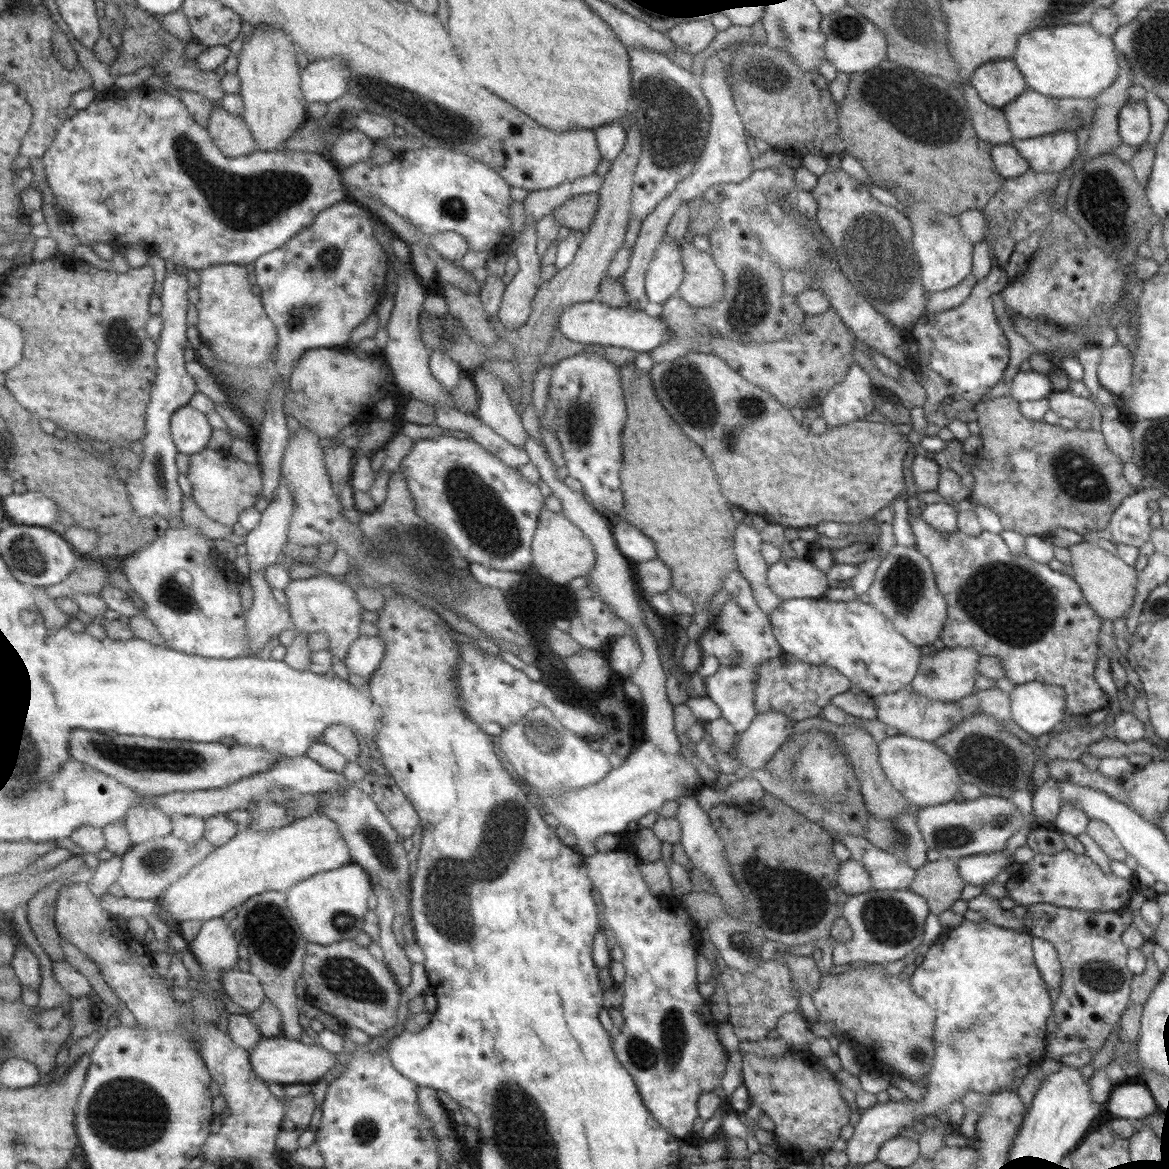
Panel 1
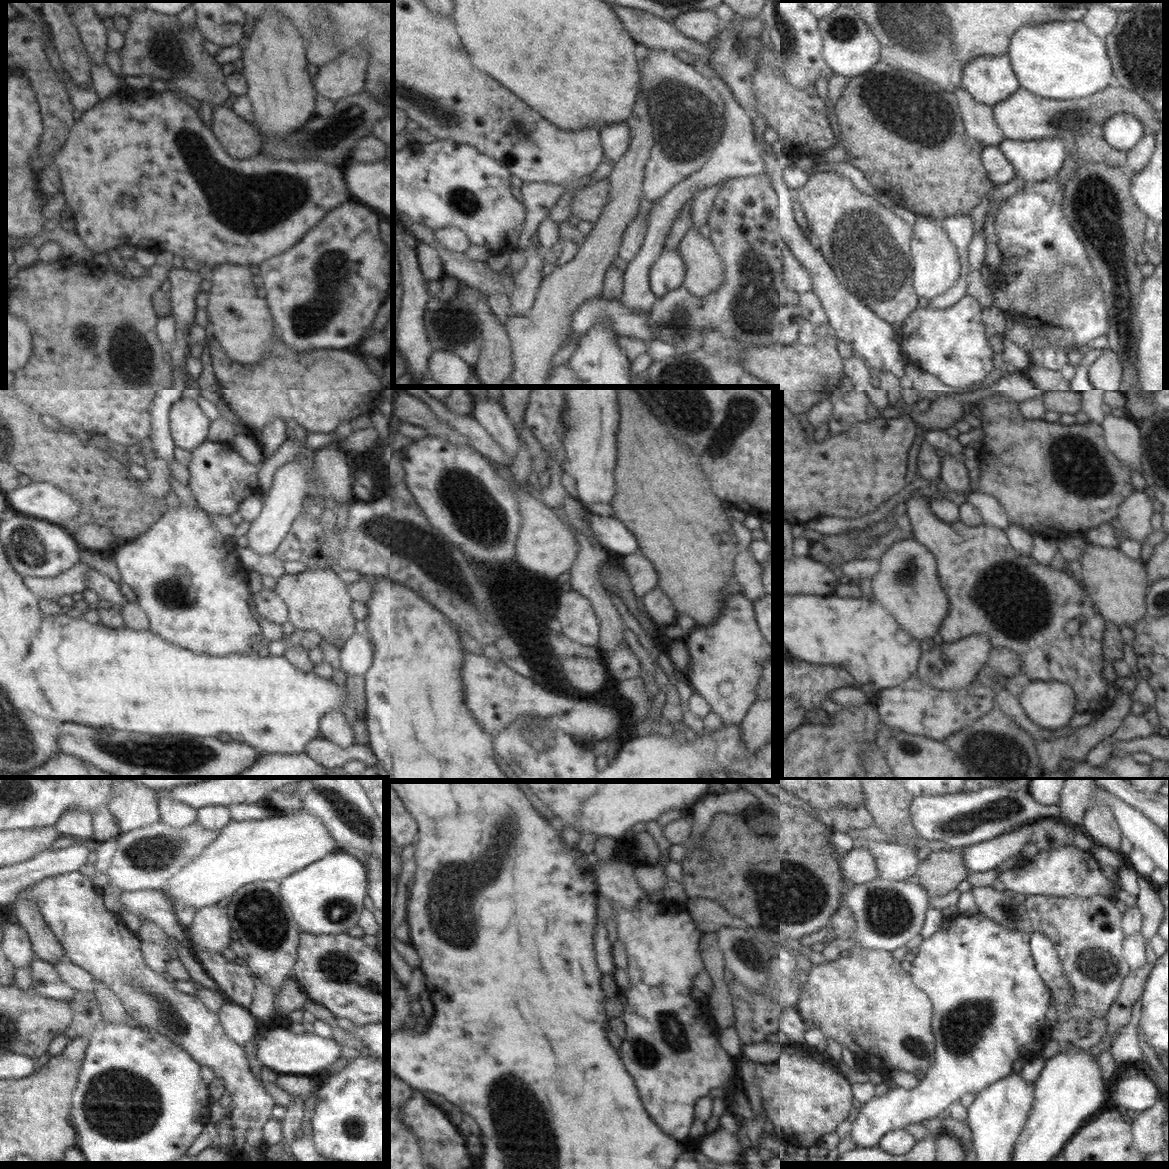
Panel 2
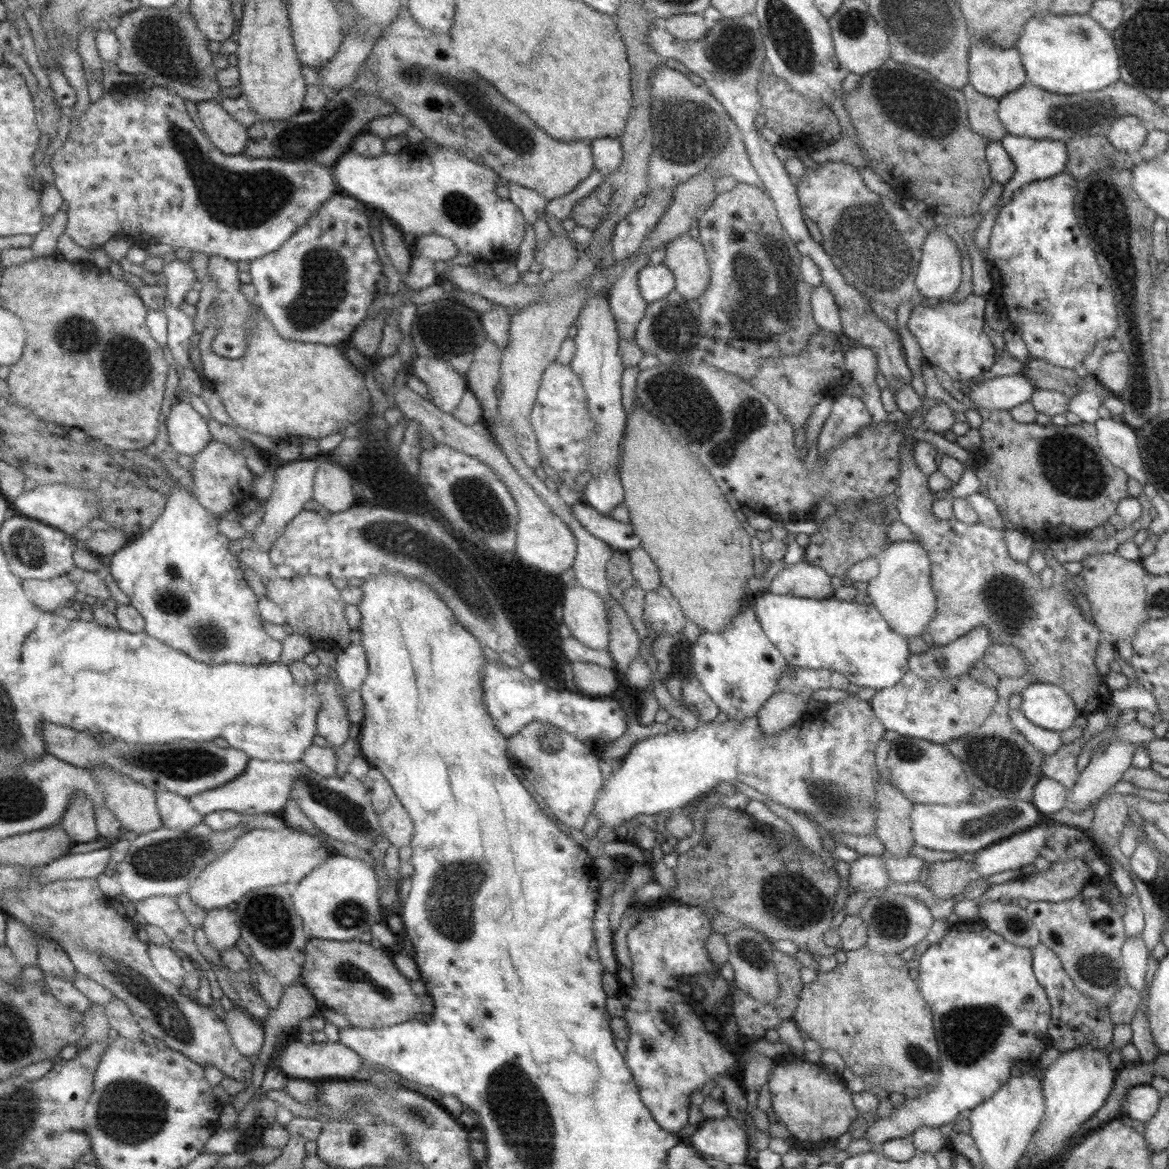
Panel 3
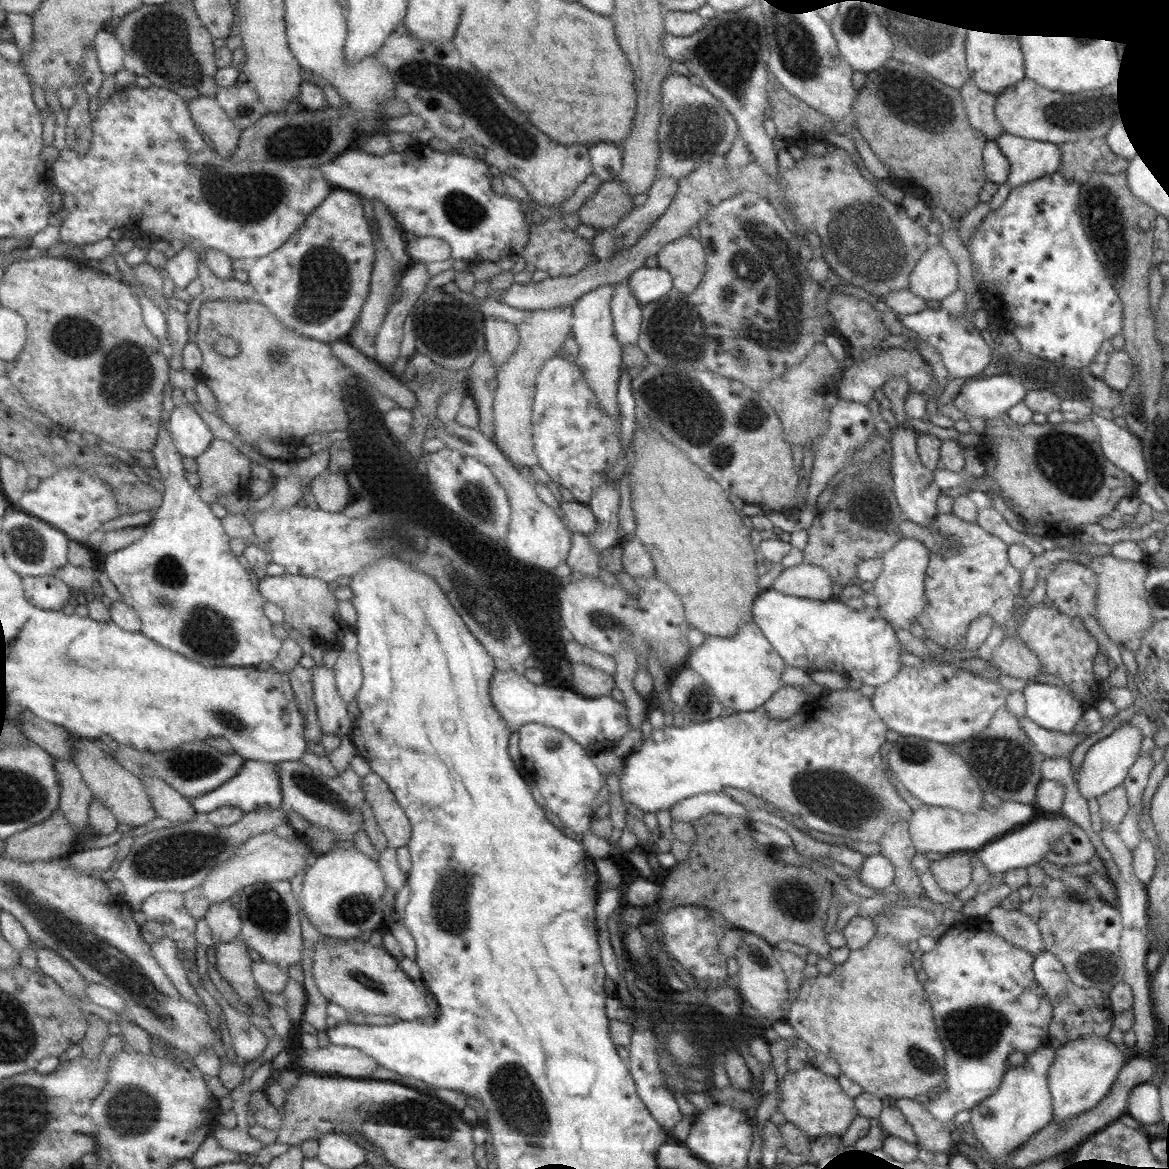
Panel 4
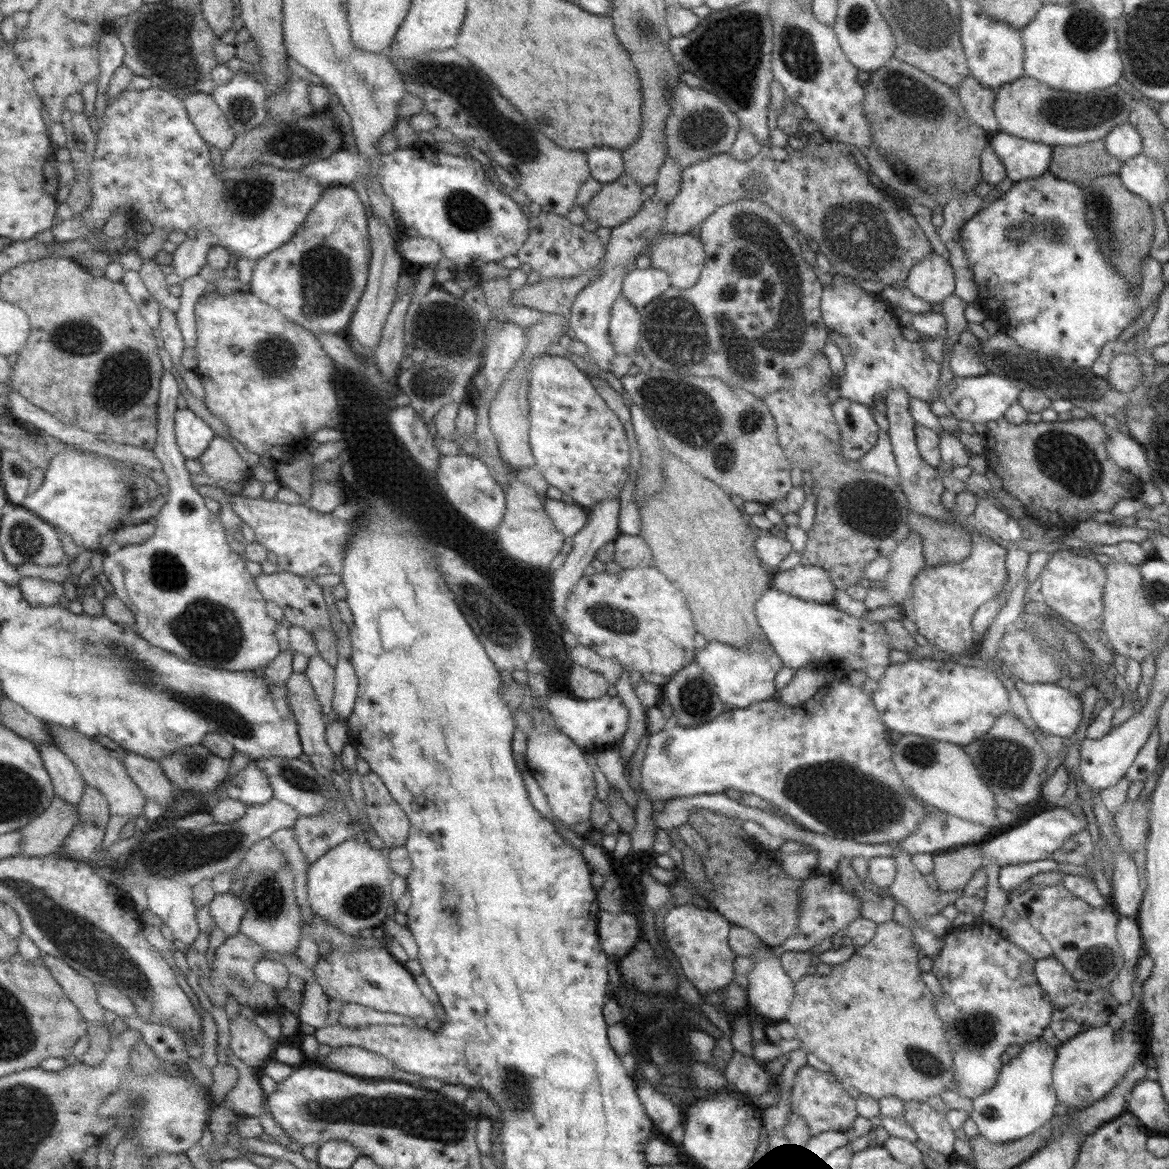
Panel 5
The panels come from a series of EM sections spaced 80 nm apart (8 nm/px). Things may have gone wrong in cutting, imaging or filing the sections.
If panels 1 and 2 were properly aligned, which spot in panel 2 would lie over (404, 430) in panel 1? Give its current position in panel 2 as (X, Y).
(396, 428)

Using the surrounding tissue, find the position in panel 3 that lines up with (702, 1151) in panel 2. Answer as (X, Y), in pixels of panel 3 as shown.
(702, 1147)

